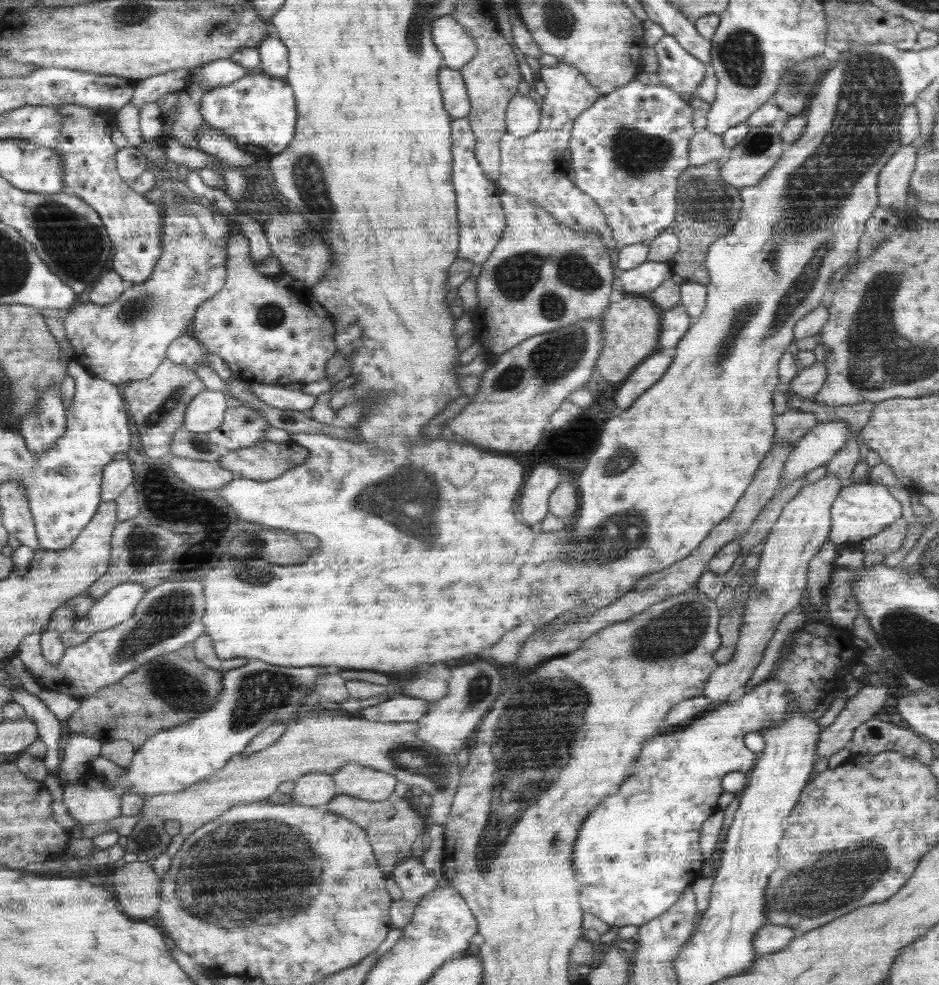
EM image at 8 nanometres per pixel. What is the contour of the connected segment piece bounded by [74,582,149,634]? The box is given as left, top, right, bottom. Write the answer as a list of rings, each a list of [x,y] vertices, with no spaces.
[[[129,582],[112,589],[90,610],[84,620],[78,620],[74,629],[84,633],[98,633],[131,620],[149,590],[144,583]]]

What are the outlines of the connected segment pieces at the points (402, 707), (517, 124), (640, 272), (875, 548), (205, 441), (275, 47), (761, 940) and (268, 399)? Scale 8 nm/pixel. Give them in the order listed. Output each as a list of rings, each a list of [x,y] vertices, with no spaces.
[[[400,695],[389,699],[377,706],[366,708],[358,715],[369,721],[376,722],[416,722],[426,713],[425,707],[430,704],[428,700]]]
[[[514,94],[506,114],[507,133],[520,139],[540,126],[542,111],[532,94]]]
[[[647,261],[636,268],[621,272],[618,280],[625,294],[645,296],[650,290],[662,285],[662,282],[671,280],[673,274],[670,262]]]
[[[900,517],[878,534],[862,541],[860,549],[863,553],[872,552],[877,555],[882,554],[882,556],[892,554],[900,548],[906,538],[907,530],[907,520]]]
[[[184,426],[174,435],[172,453],[180,458],[221,462],[230,449],[212,442],[209,434],[192,432]]]
[[[269,25],[270,33],[258,45],[259,71],[276,78],[284,78],[289,71],[286,45],[277,35],[277,30]]]
[[[768,924],[762,926],[754,934],[752,945],[754,945],[757,956],[770,956],[783,950],[782,948],[797,935],[796,930],[792,926]]]
[[[253,382],[253,393],[268,405],[281,409],[294,409],[307,411],[314,407],[316,396],[302,393],[296,390],[288,390],[286,385],[275,385]]]

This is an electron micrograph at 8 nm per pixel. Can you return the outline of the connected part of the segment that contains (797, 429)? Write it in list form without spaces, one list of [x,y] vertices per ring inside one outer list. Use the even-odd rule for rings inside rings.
[[[786,409],[786,412],[776,415],[775,439],[778,443],[797,443],[818,423],[814,413],[802,409]]]

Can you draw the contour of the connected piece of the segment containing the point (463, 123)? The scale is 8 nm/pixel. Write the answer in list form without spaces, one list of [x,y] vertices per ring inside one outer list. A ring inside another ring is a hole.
[[[455,119],[451,128],[452,138],[456,138],[456,148],[452,148],[456,152],[456,192],[460,194],[459,257],[466,258],[473,264],[483,264],[491,257],[507,229],[504,214],[506,211],[500,202],[503,193],[494,179],[490,182],[484,170],[480,168],[479,159],[475,155],[476,140],[470,119]]]

